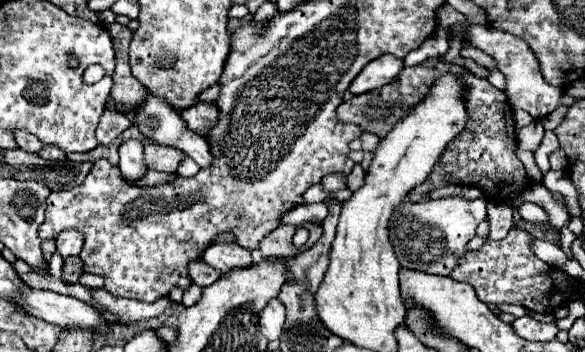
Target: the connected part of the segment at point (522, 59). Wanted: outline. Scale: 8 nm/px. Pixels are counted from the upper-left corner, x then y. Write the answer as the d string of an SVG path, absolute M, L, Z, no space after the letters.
M472 25L468 29L468 43L496 59L498 69L506 75L506 95L508 101L514 103L514 107L528 111L534 119L542 119L560 107L564 89L556 89L556 85L548 85L548 81L544 81L544 75L540 73L540 63L536 61L536 55L526 41L500 29L492 29L490 25Z

